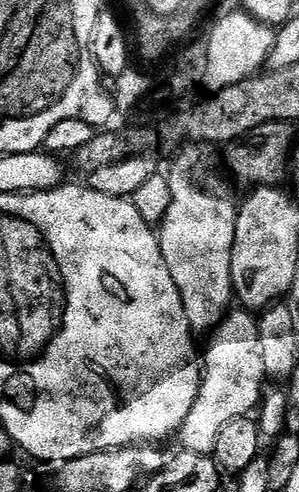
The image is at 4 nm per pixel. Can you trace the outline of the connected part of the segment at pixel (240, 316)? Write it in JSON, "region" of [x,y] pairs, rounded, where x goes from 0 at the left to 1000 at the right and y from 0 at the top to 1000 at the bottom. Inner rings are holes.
{"region":[[[789,624],[753,636],[696,689],[696,711],[676,717],[662,811],[649,811],[649,827],[635,827],[595,890],[612,911],[706,925],[746,864],[769,860],[769,852],[833,846],[873,821],[890,768],[870,720],[870,665],[833,630]]]}

